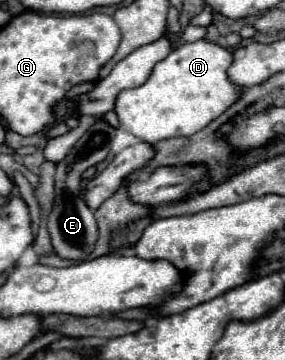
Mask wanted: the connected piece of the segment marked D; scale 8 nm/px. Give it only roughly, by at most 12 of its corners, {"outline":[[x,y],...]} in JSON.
{"outline":[[174,48],[122,90],[120,128],[148,144],[196,134],[240,96],[232,54]]}

